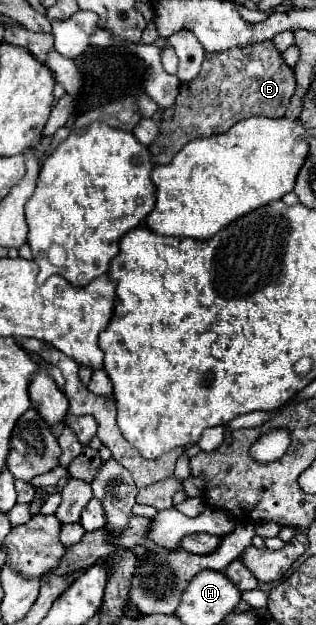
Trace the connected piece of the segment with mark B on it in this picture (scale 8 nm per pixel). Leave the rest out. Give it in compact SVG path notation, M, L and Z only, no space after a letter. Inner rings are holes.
M271 39L245 47L233 47L219 53L207 53L197 79L183 83L173 105L173 117L159 121L159 135L149 151L159 165L169 165L183 145L197 137L209 137L229 131L247 117L285 117L295 91L295 73L285 65L281 51Z

